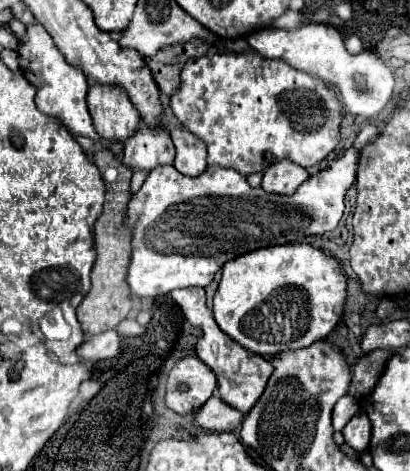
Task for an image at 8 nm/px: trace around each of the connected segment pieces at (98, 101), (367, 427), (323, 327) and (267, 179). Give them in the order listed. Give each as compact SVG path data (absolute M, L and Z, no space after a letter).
M93 84L87 94L87 106L95 130L111 142L125 142L139 128L141 116L121 86Z
M359 412L355 414L347 426L343 428L343 436L345 436L345 442L357 450L357 452L365 452L369 448L369 438L371 438L371 422L367 418L365 412Z
M311 244L269 246L247 252L223 266L221 282L213 298L213 316L217 326L235 342L239 342L245 350L261 356L273 356L285 350L305 348L317 340L323 340L343 316L345 288L347 282L341 266L327 252L317 250Z
M281 160L263 172L261 188L265 192L291 196L307 178L309 178L309 172L305 168L293 164L291 160Z

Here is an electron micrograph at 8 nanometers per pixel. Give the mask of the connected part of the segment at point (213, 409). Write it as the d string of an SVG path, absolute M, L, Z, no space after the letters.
M211 396L205 402L205 406L199 412L195 412L193 420L205 430L233 432L243 422L243 414L239 414L239 410L235 410L233 406L225 404L221 398Z

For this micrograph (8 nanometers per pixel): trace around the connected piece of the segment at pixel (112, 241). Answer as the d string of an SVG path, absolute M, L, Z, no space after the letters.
M99 150L93 156L95 164L99 170L105 170L109 166L115 166L117 178L113 182L107 182L107 192L105 192L105 208L99 220L95 222L95 250L97 250L97 262L91 272L91 292L85 296L85 300L77 308L77 318L85 330L85 336L95 336L105 330L115 328L121 320L127 318L131 310L131 292L127 286L127 266L131 260L131 230L125 226L125 214L127 214L127 202L131 200L131 170L129 166L123 166L115 158L111 150Z

